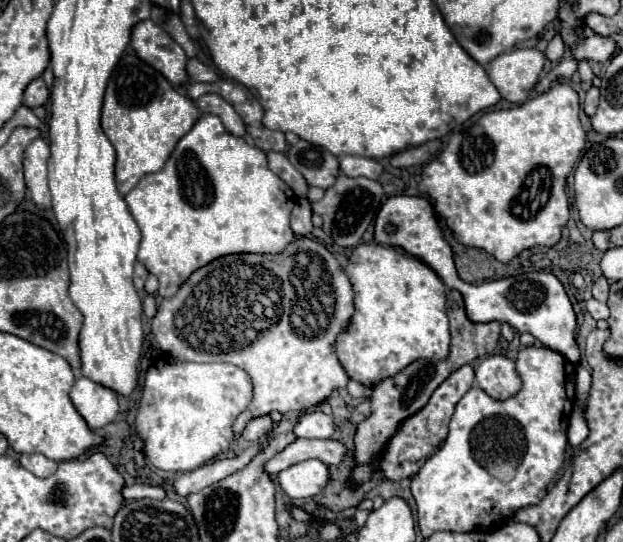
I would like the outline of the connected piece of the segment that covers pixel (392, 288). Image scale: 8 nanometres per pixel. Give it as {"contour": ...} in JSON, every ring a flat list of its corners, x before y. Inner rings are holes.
{"contour":[[359,243,349,257,345,273,355,291,355,313,349,319,347,331,337,335,335,349,339,363,351,379,363,383,365,387,373,387,381,379,399,373,417,359,437,361,449,355,449,317,445,307,447,287,423,261,395,247,379,243]]}

